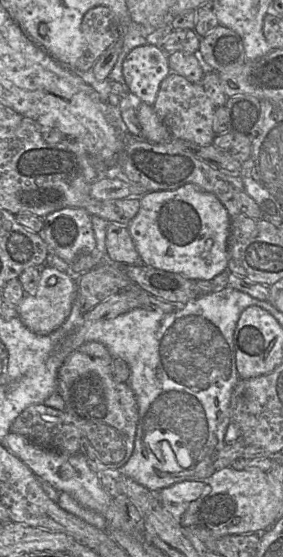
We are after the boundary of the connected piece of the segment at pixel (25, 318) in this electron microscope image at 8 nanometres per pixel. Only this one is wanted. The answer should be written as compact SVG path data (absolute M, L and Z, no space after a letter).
M49 266L41 267L39 283L35 291L25 294L17 306L22 323L37 335L48 335L62 326L71 313L77 293L77 276Z

